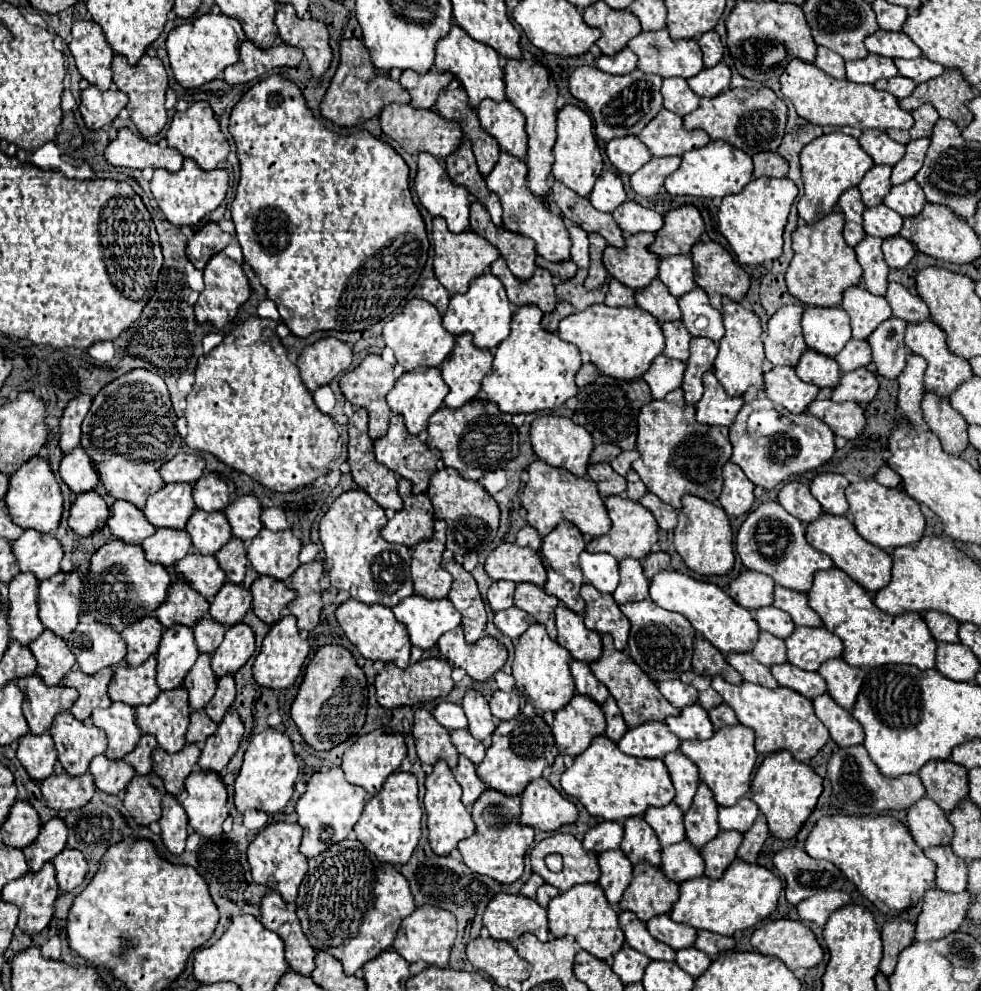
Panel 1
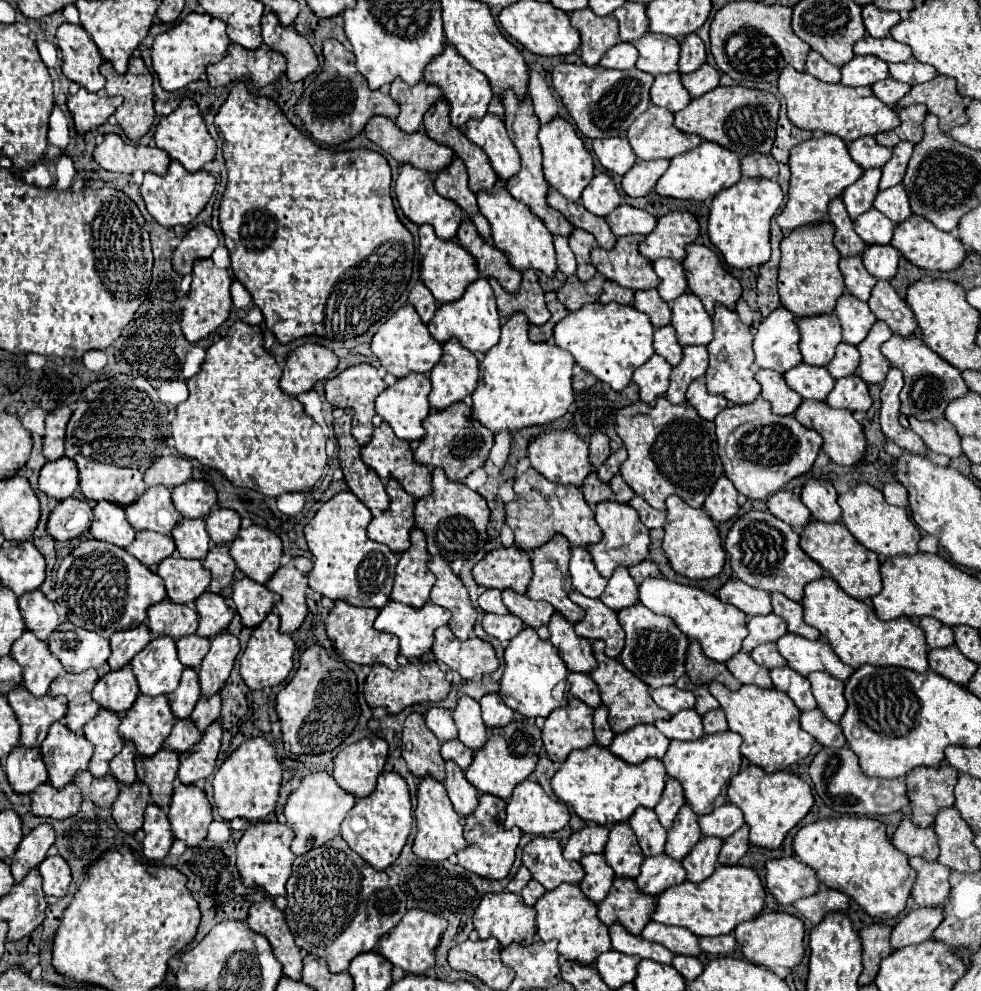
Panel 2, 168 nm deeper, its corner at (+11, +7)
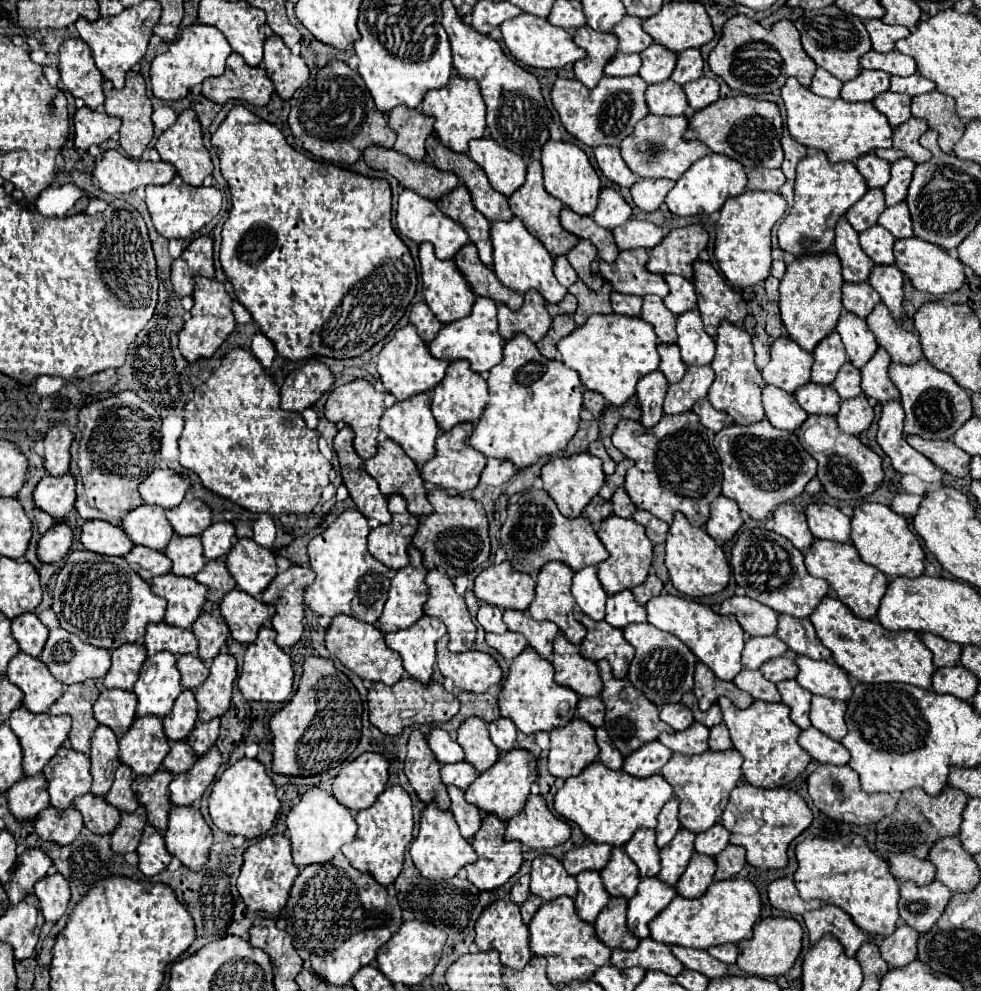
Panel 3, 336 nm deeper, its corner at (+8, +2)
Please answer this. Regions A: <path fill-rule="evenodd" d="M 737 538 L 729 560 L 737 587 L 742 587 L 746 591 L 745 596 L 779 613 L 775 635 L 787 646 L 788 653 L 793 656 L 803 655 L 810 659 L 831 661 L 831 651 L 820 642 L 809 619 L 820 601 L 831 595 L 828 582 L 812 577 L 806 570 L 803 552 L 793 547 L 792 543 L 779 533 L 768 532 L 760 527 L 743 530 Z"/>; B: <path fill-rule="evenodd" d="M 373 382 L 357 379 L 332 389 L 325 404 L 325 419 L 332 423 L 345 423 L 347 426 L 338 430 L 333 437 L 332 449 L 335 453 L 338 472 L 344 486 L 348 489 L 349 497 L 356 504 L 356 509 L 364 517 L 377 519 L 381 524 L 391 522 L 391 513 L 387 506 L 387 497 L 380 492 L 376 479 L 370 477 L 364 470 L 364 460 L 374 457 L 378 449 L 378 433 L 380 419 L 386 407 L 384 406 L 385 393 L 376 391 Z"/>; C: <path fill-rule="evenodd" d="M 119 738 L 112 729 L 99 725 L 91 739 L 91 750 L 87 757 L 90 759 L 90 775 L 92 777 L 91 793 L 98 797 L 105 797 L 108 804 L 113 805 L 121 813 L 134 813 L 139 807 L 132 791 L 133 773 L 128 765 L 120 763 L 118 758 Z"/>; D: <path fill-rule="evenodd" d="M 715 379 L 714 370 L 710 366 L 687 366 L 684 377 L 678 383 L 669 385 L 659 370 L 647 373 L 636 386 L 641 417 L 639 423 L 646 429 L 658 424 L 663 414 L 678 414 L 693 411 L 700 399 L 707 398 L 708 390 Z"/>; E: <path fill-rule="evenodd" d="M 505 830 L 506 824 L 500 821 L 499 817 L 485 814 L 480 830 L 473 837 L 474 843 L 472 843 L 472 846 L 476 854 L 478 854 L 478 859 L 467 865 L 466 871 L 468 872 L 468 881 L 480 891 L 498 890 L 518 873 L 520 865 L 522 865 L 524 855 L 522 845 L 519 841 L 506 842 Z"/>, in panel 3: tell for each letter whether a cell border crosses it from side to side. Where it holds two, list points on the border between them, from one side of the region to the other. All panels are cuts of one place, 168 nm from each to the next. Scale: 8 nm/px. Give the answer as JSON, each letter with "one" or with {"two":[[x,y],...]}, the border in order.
{"A":{"two":[[779,614],[789,614],[796,618],[808,618]]},"B":{"two":[[347,426],[354,434],[352,439],[353,448],[363,460]]},"C":{"two":[[120,763],[115,770],[114,778],[105,795],[106,797]]},"D":{"two":[[669,385],[662,401],[663,413]]},"E":"one"}

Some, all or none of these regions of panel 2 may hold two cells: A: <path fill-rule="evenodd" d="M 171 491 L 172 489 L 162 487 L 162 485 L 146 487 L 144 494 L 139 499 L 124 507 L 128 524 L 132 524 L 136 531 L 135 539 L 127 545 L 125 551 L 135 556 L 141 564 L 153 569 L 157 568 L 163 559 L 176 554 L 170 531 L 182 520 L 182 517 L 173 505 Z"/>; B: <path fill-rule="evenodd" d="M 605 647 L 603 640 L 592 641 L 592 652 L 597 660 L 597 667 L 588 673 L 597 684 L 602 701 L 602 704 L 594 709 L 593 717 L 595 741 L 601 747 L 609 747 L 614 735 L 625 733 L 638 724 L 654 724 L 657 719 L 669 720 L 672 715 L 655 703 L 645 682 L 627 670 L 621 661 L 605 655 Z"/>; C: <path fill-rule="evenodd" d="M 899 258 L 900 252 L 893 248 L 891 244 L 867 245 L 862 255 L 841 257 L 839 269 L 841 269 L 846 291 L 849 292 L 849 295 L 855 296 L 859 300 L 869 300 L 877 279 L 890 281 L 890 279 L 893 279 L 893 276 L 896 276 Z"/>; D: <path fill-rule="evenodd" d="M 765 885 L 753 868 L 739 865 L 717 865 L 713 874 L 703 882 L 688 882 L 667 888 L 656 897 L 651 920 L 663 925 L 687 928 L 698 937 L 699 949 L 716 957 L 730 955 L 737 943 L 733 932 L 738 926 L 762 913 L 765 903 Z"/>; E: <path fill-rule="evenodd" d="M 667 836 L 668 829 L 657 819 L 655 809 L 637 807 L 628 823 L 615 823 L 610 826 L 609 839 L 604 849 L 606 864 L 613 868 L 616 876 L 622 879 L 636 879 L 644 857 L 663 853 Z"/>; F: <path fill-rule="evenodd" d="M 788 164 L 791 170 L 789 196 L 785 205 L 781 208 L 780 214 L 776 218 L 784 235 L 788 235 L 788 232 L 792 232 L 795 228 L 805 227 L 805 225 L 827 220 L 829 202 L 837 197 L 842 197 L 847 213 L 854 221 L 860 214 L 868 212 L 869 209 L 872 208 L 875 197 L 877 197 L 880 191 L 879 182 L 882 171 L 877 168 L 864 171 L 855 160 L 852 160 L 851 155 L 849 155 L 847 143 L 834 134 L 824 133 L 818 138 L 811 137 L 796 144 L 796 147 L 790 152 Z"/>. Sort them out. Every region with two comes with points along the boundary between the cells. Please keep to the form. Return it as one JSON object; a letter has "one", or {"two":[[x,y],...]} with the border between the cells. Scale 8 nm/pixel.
{"A":{"two":[[136,531],[152,530],[169,535]]},"B":{"two":[[602,704],[608,709],[607,721],[614,734]]},"C":{"two":[[862,255],[863,266],[876,279]]},"D":{"two":[[732,933],[714,936],[702,935],[698,937]]},"E":{"two":[[628,822],[637,839],[644,856]]},"F":{"two":[[863,170],[857,179],[842,192],[842,196]]}}

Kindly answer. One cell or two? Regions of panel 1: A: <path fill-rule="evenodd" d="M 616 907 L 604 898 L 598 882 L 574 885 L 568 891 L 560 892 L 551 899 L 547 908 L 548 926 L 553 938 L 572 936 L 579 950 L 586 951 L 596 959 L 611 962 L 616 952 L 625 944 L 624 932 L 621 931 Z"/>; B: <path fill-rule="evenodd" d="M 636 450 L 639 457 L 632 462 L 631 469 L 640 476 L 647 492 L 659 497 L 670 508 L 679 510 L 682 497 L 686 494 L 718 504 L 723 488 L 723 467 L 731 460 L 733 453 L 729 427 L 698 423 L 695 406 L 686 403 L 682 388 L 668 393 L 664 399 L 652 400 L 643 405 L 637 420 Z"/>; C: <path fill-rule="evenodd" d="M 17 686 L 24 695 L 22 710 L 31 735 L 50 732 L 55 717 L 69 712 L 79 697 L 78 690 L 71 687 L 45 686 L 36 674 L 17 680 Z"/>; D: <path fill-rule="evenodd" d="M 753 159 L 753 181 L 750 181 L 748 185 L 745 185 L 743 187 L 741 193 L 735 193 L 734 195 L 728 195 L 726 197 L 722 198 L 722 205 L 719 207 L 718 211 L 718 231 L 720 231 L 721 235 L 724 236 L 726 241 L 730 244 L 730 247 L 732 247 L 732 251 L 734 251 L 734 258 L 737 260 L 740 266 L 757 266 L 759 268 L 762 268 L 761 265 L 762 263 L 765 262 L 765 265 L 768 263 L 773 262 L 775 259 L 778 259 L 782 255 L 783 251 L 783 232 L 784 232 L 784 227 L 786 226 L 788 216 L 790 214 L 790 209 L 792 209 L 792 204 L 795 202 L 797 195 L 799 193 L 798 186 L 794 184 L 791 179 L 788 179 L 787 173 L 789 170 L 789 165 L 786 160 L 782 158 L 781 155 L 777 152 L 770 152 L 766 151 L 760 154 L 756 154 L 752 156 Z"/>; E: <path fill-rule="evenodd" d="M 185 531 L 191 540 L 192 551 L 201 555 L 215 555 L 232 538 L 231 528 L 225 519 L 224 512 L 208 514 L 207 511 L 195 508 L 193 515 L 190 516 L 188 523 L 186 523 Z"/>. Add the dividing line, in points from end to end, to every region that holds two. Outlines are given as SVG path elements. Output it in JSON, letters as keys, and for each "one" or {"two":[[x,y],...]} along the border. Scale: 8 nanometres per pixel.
{"A":"one","B":"one","C":"one","D":{"two":[[786,176],[769,177],[753,178]]},"E":"one"}

